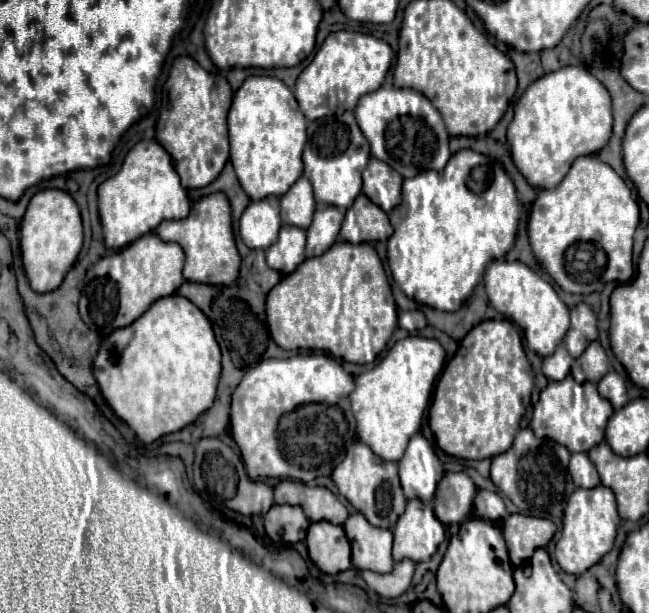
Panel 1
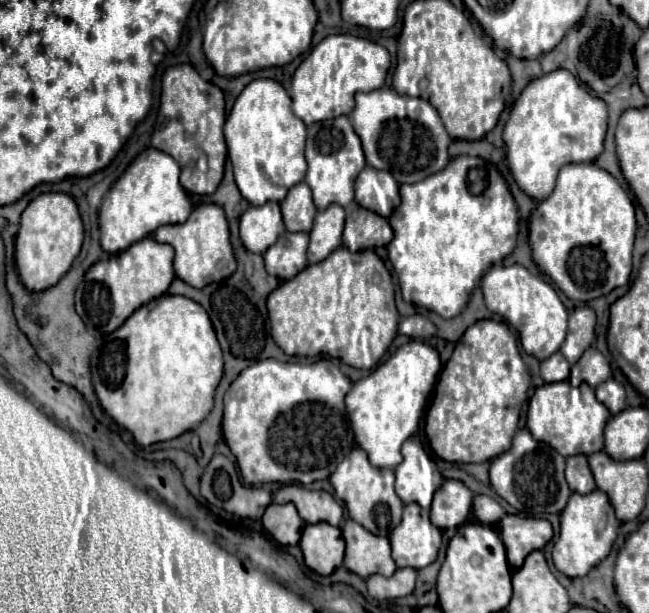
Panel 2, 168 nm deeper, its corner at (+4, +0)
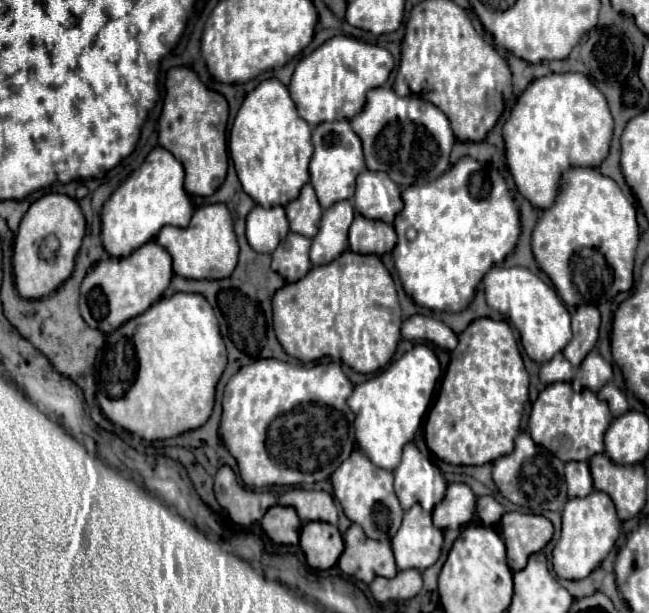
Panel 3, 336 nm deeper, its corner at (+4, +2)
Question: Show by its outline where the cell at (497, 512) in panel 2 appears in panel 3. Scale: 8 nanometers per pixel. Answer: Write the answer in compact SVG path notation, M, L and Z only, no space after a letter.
M478 497L476 513L486 527L492 527L492 525L500 523L500 519L504 515L504 507L494 497Z

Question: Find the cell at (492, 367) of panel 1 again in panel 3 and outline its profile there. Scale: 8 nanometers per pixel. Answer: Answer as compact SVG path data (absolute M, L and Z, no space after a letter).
M476 319L464 333L458 335L458 347L450 355L450 365L442 379L438 399L426 419L426 445L428 449L450 465L484 465L498 457L510 455L514 437L520 431L524 403L528 401L528 371L524 367L516 337L506 321Z

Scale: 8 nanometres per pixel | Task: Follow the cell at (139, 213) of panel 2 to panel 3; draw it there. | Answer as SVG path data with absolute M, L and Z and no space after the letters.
M156 147L102 207L102 245L112 257L128 257L136 247L152 241L166 225L188 227L192 203L184 191L184 167L166 149Z

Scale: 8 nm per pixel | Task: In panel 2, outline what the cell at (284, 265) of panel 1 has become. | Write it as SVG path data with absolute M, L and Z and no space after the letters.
M284 231L278 237L276 245L272 245L272 249L264 253L266 271L282 281L292 279L306 267L306 247L308 247L308 233Z

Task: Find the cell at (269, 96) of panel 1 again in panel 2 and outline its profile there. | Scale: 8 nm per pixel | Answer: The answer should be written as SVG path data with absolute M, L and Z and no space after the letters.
M254 79L242 89L226 119L224 137L236 185L250 205L282 201L288 189L306 175L306 125L292 113L286 89L274 79Z

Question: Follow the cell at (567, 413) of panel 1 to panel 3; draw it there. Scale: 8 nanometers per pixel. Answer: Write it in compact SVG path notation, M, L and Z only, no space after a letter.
M554 383L540 391L532 405L528 429L534 443L552 451L560 461L588 461L592 455L604 451L604 431L612 421L610 409L592 391L572 391L570 383Z

